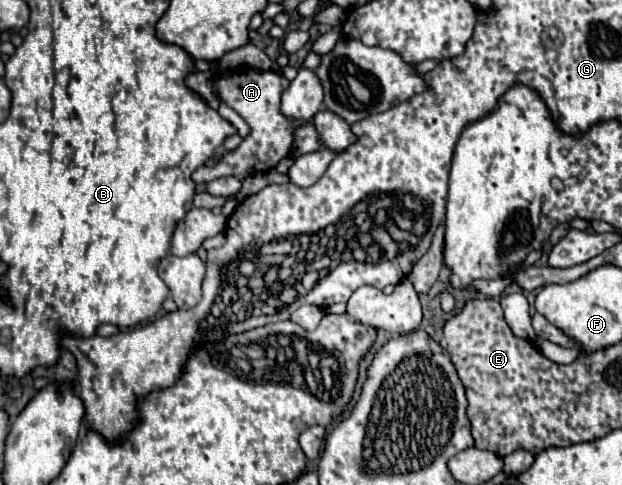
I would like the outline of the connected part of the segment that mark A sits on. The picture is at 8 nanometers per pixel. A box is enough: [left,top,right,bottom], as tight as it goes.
[192,66,304,184]

